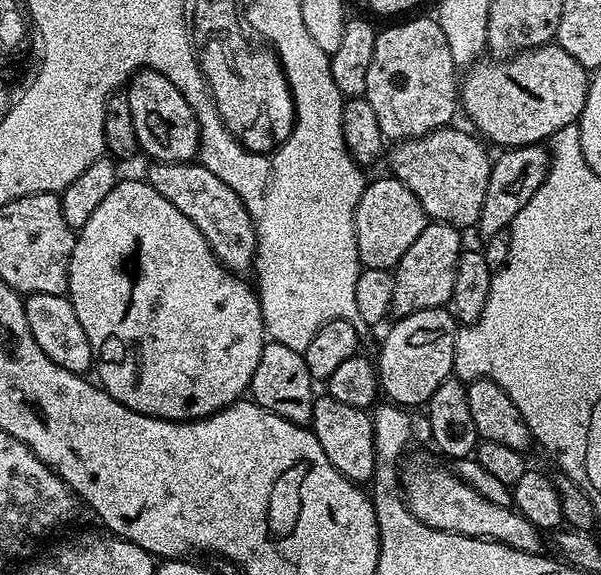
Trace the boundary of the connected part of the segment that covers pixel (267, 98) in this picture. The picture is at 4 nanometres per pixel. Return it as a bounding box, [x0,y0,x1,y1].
[198,37,296,153]

